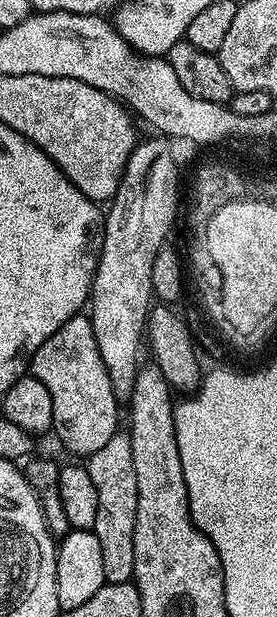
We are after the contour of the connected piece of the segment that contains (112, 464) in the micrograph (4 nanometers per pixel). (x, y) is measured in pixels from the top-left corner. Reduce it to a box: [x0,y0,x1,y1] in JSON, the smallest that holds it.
[87,431,139,584]

